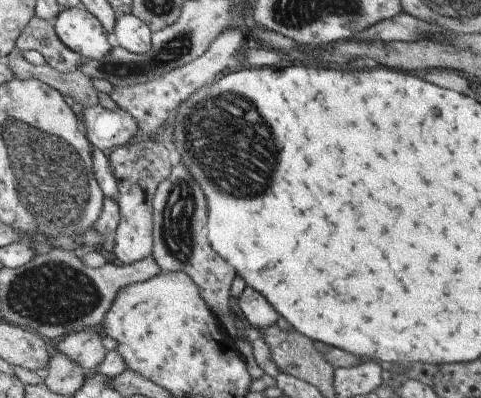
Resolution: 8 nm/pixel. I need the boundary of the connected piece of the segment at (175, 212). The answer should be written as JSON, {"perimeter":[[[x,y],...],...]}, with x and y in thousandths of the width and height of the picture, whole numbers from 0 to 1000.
{"perimeter":[[[376,402],[358,420],[358,435],[333,460],[318,513],[322,543],[318,643],[328,666],[341,683],[391,686],[474,844],[484,854],[495,852],[495,822],[491,822],[489,786],[480,774],[478,744],[478,721],[495,681],[449,631],[449,621],[441,621],[441,606],[432,601],[435,550],[428,495],[412,455],[399,450],[395,425]]]}

